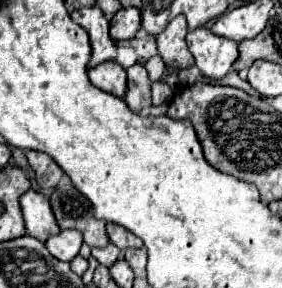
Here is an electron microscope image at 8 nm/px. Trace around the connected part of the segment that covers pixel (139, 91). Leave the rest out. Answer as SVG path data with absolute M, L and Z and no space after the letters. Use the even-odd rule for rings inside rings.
M135 64L127 70L127 92L123 100L137 114L151 106L151 80L147 76L145 66Z

